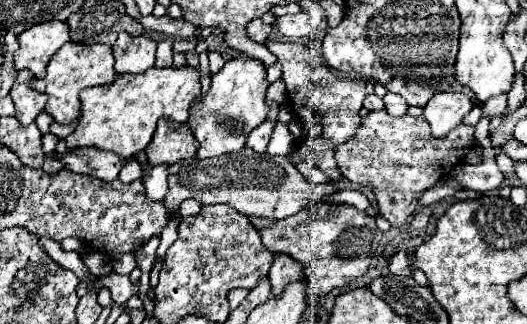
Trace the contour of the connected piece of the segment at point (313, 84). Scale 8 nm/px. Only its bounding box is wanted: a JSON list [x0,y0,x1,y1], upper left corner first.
[268,41,366,181]

